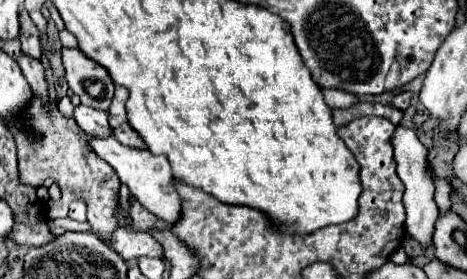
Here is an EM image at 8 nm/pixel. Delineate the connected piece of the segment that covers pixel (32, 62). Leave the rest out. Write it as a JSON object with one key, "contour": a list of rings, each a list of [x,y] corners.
{"contour":[[[21,53],[19,59],[17,59],[17,63],[19,63],[25,79],[29,81],[33,93],[35,93],[35,95],[41,95],[41,97],[47,101],[47,85],[45,85],[45,75],[43,75],[43,65],[41,65],[41,61],[37,61],[37,59]]]}

